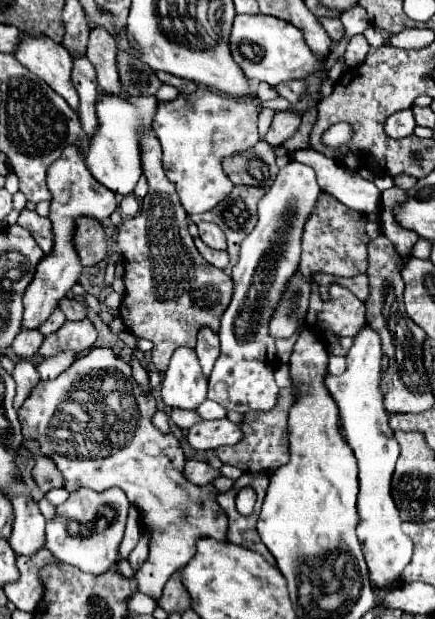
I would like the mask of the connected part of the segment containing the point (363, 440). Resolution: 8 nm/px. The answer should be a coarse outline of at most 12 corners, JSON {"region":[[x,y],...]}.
{"region":[[359,329],[325,387],[359,463],[355,533],[379,599],[413,543],[391,499],[399,445],[379,391],[383,351]]}

